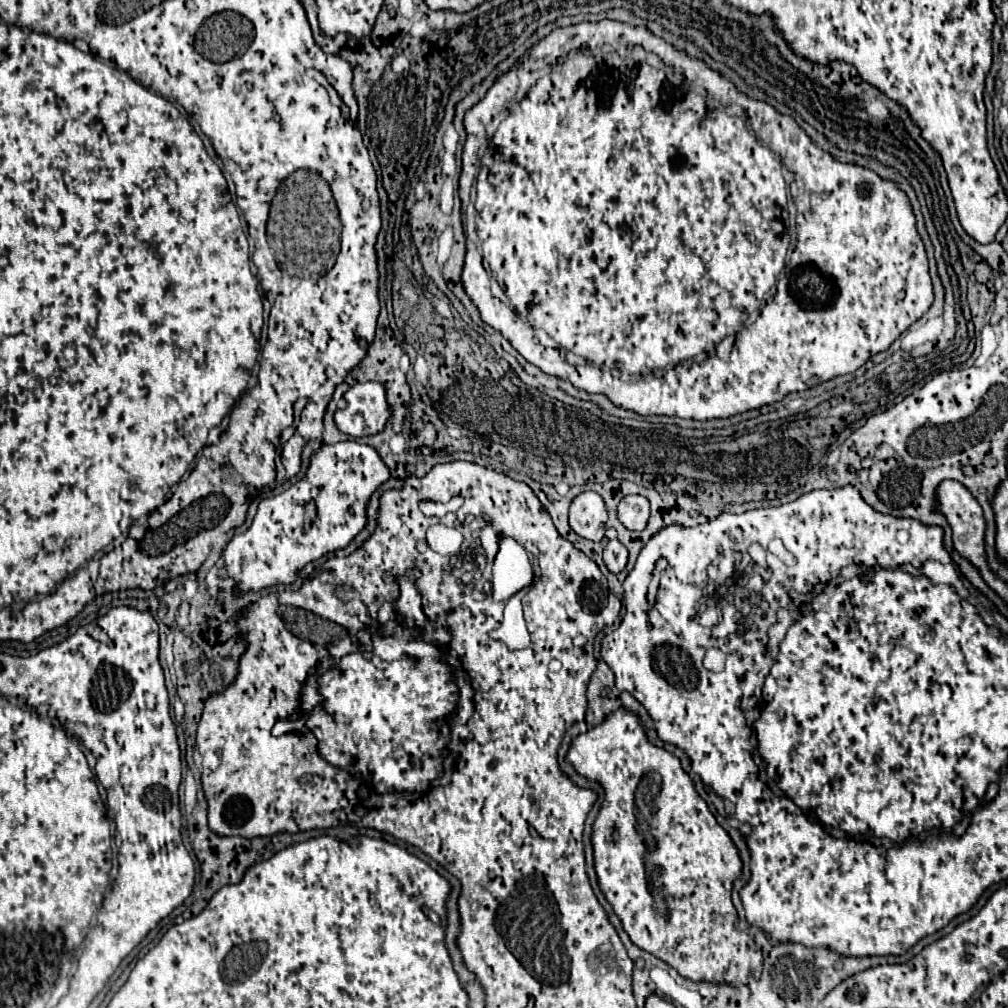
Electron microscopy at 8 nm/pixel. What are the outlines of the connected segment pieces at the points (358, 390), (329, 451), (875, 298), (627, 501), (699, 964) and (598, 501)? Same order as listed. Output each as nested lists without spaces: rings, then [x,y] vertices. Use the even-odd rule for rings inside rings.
[[[357,382],[345,392],[347,406],[335,412],[335,424],[349,436],[371,436],[385,430],[393,408],[387,402],[387,392],[381,382]]]
[[[355,440],[321,446],[321,450],[311,458],[311,466],[305,478],[289,486],[281,494],[263,500],[257,508],[251,528],[231,538],[225,548],[225,564],[219,568],[219,576],[235,580],[233,594],[243,594],[251,590],[259,592],[267,586],[277,584],[293,584],[301,568],[305,568],[313,560],[319,560],[323,554],[343,550],[367,526],[367,504],[373,492],[387,480],[389,468],[385,468],[385,462],[381,460],[381,456],[377,456],[373,448]]]
[[[603,20],[603,22],[599,22],[599,24],[593,24],[593,22],[583,22],[583,24],[575,24],[575,26],[567,26],[567,28],[557,28],[557,30],[555,30],[555,32],[553,32],[553,34],[551,34],[551,36],[549,36],[549,38],[545,38],[545,40],[543,40],[543,42],[541,42],[541,44],[543,44],[543,46],[545,46],[545,50],[547,50],[547,52],[543,52],[543,54],[541,54],[541,58],[551,58],[551,60],[549,60],[549,62],[551,62],[551,64],[549,64],[549,74],[547,74],[547,76],[543,76],[543,78],[541,78],[541,80],[539,80],[539,82],[537,82],[537,84],[535,84],[535,86],[533,86],[533,88],[531,88],[531,90],[529,90],[529,92],[527,92],[527,96],[525,96],[525,98],[523,98],[523,100],[521,100],[521,106],[519,106],[519,108],[517,108],[517,112],[511,112],[511,114],[509,114],[509,116],[507,116],[507,118],[505,118],[505,120],[503,120],[503,122],[501,122],[501,126],[499,126],[499,130],[497,130],[497,132],[495,132],[495,134],[493,134],[493,140],[491,140],[491,142],[493,142],[493,146],[495,146],[495,152],[489,152],[489,154],[487,154],[487,156],[485,156],[485,158],[483,158],[483,160],[481,160],[481,172],[479,172],[479,176],[477,176],[477,166],[476,166],[476,165],[478,165],[478,162],[479,162],[479,159],[480,159],[480,156],[479,156],[479,154],[478,154],[478,153],[477,153],[477,152],[478,152],[478,150],[479,150],[479,147],[480,147],[480,146],[481,146],[481,144],[483,144],[483,142],[485,142],[485,126],[487,126],[487,124],[489,124],[489,122],[491,122],[491,120],[493,120],[493,118],[495,118],[495,114],[499,114],[499,112],[503,112],[503,110],[505,110],[505,108],[509,108],[509,104],[513,104],[513,96],[517,96],[517,90],[519,90],[519,76],[517,76],[517,80],[515,80],[515,72],[517,72],[517,68],[515,68],[515,70],[513,70],[513,72],[511,72],[511,74],[509,74],[509,76],[505,76],[505,78],[503,78],[503,80],[499,80],[499,84],[495,84],[495,86],[493,86],[493,88],[491,88],[491,90],[489,90],[489,92],[487,92],[487,96],[485,96],[485,98],[483,98],[483,100],[481,100],[481,102],[479,102],[479,104],[477,104],[477,106],[473,106],[473,108],[471,108],[471,110],[469,110],[469,112],[467,112],[467,114],[465,114],[465,128],[467,128],[467,142],[465,142],[465,146],[463,146],[463,172],[461,172],[461,178],[459,178],[459,197],[460,197],[460,199],[461,199],[461,202],[462,202],[462,212],[463,212],[463,214],[462,214],[462,221],[463,221],[463,227],[464,227],[464,232],[465,232],[465,236],[466,236],[466,246],[467,246],[467,256],[465,256],[465,268],[463,268],[463,276],[461,276],[461,278],[463,278],[463,284],[465,284],[465,290],[467,290],[467,294],[469,294],[469,296],[471,296],[471,300],[473,300],[473,304],[475,304],[475,306],[477,306],[477,308],[479,308],[479,312],[481,312],[481,318],[483,318],[483,322],[487,322],[487,324],[489,324],[489,326],[493,326],[493,328],[495,328],[495,330],[499,330],[499,332],[501,332],[501,334],[503,334],[503,336],[505,336],[505,338],[507,338],[507,340],[509,340],[509,342],[511,342],[511,344],[513,344],[513,346],[515,346],[515,348],[517,348],[517,350],[519,350],[519,352],[521,352],[521,354],[523,354],[523,356],[525,356],[525,358],[527,358],[527,360],[529,360],[529,362],[531,362],[531,364],[535,364],[535,366],[537,366],[537,368],[541,368],[541,370],[543,370],[543,372],[545,372],[545,374],[551,374],[551,376],[559,376],[559,378],[565,378],[565,380],[569,380],[569,382],[571,382],[571,384],[573,384],[573,386],[577,386],[577,388],[581,388],[581,390],[585,390],[585,392],[601,392],[601,394],[605,394],[605,396],[609,396],[609,400],[611,400],[611,402],[615,402],[615,404],[617,404],[617,406],[623,406],[623,408],[627,408],[627,410],[633,410],[633,412],[637,412],[637,414],[643,414],[643,416],[647,416],[647,414],[665,414],[665,416],[677,416],[677,418],[695,418],[695,420],[713,420],[713,418],[727,418],[727,416],[733,416],[733,414],[739,414],[739,412],[747,412],[747,410],[751,410],[751,408],[761,408],[761,406],[765,406],[765,404],[771,404],[771,402],[777,402],[777,400],[781,400],[781,398],[785,398],[785,396],[787,396],[787,394],[791,394],[791,392],[801,392],[801,390],[807,390],[807,388],[813,388],[813,386],[817,386],[817,384],[821,384],[821,382],[827,382],[827,380],[831,380],[831,378],[835,378],[835,376],[841,376],[841,374],[849,374],[849,372],[855,372],[855,370],[857,370],[857,368],[859,368],[859,366],[863,366],[863,364],[865,364],[865,362],[867,362],[867,360],[869,360],[869,358],[871,358],[871,356],[875,356],[875,354],[879,354],[879,352],[883,352],[883,350],[887,350],[887,348],[889,348],[889,346],[891,346],[891,344],[893,344],[893,342],[895,342],[895,340],[897,340],[897,338],[899,338],[899,334],[901,334],[901,332],[905,332],[905,330],[907,330],[907,328],[909,328],[909,326],[911,326],[911,324],[913,324],[913,322],[915,322],[915,320],[919,320],[919,318],[921,318],[921,316],[923,316],[923,314],[925,314],[925,312],[927,312],[927,310],[929,310],[929,308],[931,308],[931,304],[933,304],[933,288],[931,288],[931,278],[929,278],[929,268],[927,268],[927,254],[925,254],[925,248],[923,248],[923,242],[921,242],[921,238],[919,238],[919,234],[917,234],[917,228],[915,228],[915,216],[913,216],[913,212],[911,212],[911,206],[909,206],[909,200],[907,200],[907,196],[905,196],[905,194],[903,194],[903,192],[901,192],[901,190],[897,190],[897,186],[895,186],[895,184],[893,184],[893,182],[885,182],[885,180],[881,180],[881,178],[879,178],[879,176],[877,176],[877,174],[873,174],[873,172],[871,172],[871,170],[863,170],[863,168],[859,168],[859,166],[851,166],[851,164],[841,164],[841,162],[835,162],[835,160],[833,160],[833,158],[831,158],[831,156],[829,156],[829,154],[825,154],[825,152],[821,152],[821,150],[819,150],[819,148],[817,148],[817,146],[815,146],[815,144],[813,144],[813,142],[811,142],[811,140],[809,140],[809,138],[807,138],[807,136],[805,136],[805,132],[803,132],[803,130],[801,130],[801,128],[799,128],[799,126],[797,126],[797,122],[795,122],[795,120],[793,120],[793,118],[791,118],[791,116],[781,116],[781,114],[777,114],[777,112],[775,112],[775,110],[773,110],[773,108],[771,108],[771,106],[767,106],[767,104],[763,104],[763,102],[757,102],[757,100],[749,100],[749,98],[747,98],[747,96],[745,96],[745,94],[739,94],[739,92],[737,92],[737,90],[735,90],[735,86],[733,86],[733,84],[731,84],[731,82],[727,82],[727,80],[723,80],[723,78],[721,78],[721,76],[719,76],[719,73],[717,73],[717,72],[716,72],[716,71],[714,71],[714,70],[713,70],[713,69],[711,69],[711,68],[710,68],[710,67],[709,67],[709,66],[707,66],[707,65],[706,65],[706,63],[705,63],[705,62],[697,62],[697,60],[689,60],[689,58],[687,58],[687,56],[685,56],[685,52],[677,52],[677,50],[675,50],[675,48],[673,48],[673,46],[669,46],[669,44],[667,44],[667,42],[665,42],[665,40],[661,40],[661,38],[655,38],[655,36],[653,36],[653,34],[651,34],[651,32],[649,32],[649,30],[647,30],[647,28],[633,28],[633,26],[629,26],[629,24],[623,24],[623,22],[615,22],[615,20]],[[705,88],[707,88],[707,92],[711,92],[711,98],[713,98],[713,100],[717,100],[717,102],[721,102],[721,104],[723,104],[723,106],[731,106],[731,104],[737,104],[737,106],[741,106],[741,108],[743,108],[743,110],[745,110],[745,116],[747,116],[747,120],[749,120],[749,124],[751,124],[751,120],[753,120],[753,126],[749,126],[749,128],[751,128],[751,130],[753,130],[753,132],[755,132],[755,136],[757,136],[757,140],[759,140],[759,142],[761,142],[761,144],[763,144],[763,146],[767,146],[767,148],[763,148],[763,146],[761,146],[761,144],[759,144],[759,142],[757,142],[757,140],[755,140],[755,138],[753,138],[753,136],[751,136],[751,134],[749,134],[749,130],[747,130],[747,126],[745,126],[745,122],[743,122],[743,120],[741,120],[741,118],[737,118],[737,116],[735,116],[735,118],[733,118],[733,116],[727,116],[727,114],[725,114],[725,112],[721,112],[721,110],[709,110],[709,108],[707,108],[707,104],[705,104],[705,98],[703,98],[703,96],[705,96]],[[771,152],[773,152],[773,154],[777,154],[777,156],[779,156],[779,158],[781,158],[781,162],[783,162],[783,164],[785,164],[785,166],[787,166],[787,170],[789,170],[789,172],[791,172],[791,174],[793,174],[793,182],[791,182],[791,196],[793,196],[793,202],[795,202],[795,204],[797,204],[797,238],[795,238],[795,244],[793,244],[793,250],[791,250],[791,260],[789,260],[789,268],[787,268],[787,272],[791,272],[791,286],[789,286],[789,288],[777,288],[777,290],[776,290],[776,289],[775,289],[775,288],[773,288],[773,289],[771,289],[771,286],[773,286],[773,284],[775,284],[775,280],[777,280],[777,276],[779,276],[779,272],[782,272],[782,270],[783,270],[783,269],[784,269],[784,267],[785,267],[785,265],[786,265],[786,263],[785,263],[785,258],[786,258],[786,256],[787,256],[787,253],[788,253],[788,252],[789,252],[789,251],[788,251],[788,250],[789,250],[789,247],[790,247],[790,246],[791,246],[791,242],[790,242],[790,236],[787,236],[787,232],[785,232],[785,220],[787,220],[787,194],[785,194],[785,186],[787,186],[787,184],[785,184],[785,180],[783,180],[783,174],[781,174],[781,164],[779,164],[779,160],[777,160],[777,158],[775,158],[775,156],[773,156],[773,154],[771,154]],[[476,176],[477,176],[477,202],[475,202],[475,206],[477,206],[477,210],[479,210],[479,216],[478,216],[478,212],[477,212],[477,210],[476,210],[476,209],[475,209],[475,207],[474,207],[474,203],[473,203],[473,197],[472,197],[472,194],[473,194],[473,190],[474,190],[474,184],[475,184],[475,181],[476,181]],[[476,217],[477,217],[477,232],[479,232],[479,238],[481,238],[481,248],[483,248],[483,260],[485,260],[485,262],[487,262],[487,266],[489,266],[489,268],[491,268],[491,272],[493,272],[493,276],[495,276],[495,278],[497,278],[497,282],[499,282],[499,284],[501,284],[501,286],[503,286],[503,288],[505,288],[505,294],[507,294],[507,298],[509,298],[509,304],[511,304],[511,306],[513,306],[513,308],[515,308],[515,310],[517,310],[517,312],[519,312],[519,314],[521,314],[521,316],[523,316],[523,318],[527,318],[527,322],[529,322],[529,324],[531,324],[531,326],[533,326],[533,328],[535,328],[535,330],[539,330],[539,328],[541,328],[541,330],[545,330],[545,332],[547,332],[547,334],[549,334],[549,336],[551,336],[551,338],[553,338],[553,340],[555,340],[555,344],[557,344],[557,346],[543,346],[543,344],[541,344],[541,342],[539,342],[539,338],[537,338],[537,334],[535,334],[535,330],[533,330],[533,328],[525,328],[525,324],[521,324],[521,316],[517,316],[517,312],[513,312],[513,308],[509,308],[509,304],[501,304],[501,300],[499,300],[499,298],[497,298],[497,296],[493,296],[493,292],[491,292],[491,280],[489,280],[489,271],[488,271],[488,269],[487,269],[487,267],[485,267],[485,266],[484,266],[484,265],[483,265],[483,261],[482,261],[482,254],[481,254],[481,250],[480,250],[480,248],[479,248],[479,246],[478,246],[478,237],[477,237],[477,233],[476,233],[476,231],[473,231],[473,228],[474,228],[474,227],[475,227],[475,220],[476,220]],[[799,270],[801,270],[801,272],[803,272],[803,270],[805,270],[805,272],[807,272],[807,270],[817,270],[817,272],[819,272],[819,274],[817,274],[817,280],[815,280],[815,278],[813,278],[813,276],[811,276],[811,280],[809,280],[809,276],[807,276],[807,274],[801,274],[801,272],[799,272]],[[765,294],[767,294],[767,295],[766,295],[766,297],[765,297],[765,299],[764,299],[764,302],[765,302],[765,301],[766,301],[766,300],[767,300],[767,299],[768,299],[768,298],[769,298],[769,297],[772,297],[772,296],[773,296],[773,295],[774,295],[774,294],[775,294],[775,296],[773,296],[773,298],[771,298],[771,300],[769,300],[769,302],[767,302],[767,304],[765,304],[765,306],[763,306],[763,308],[761,308],[761,300],[763,300],[763,296],[765,296]],[[757,308],[761,308],[761,310],[759,310],[759,316],[757,316],[757,318],[755,318],[755,322],[753,322],[753,324],[751,324],[751,326],[749,326],[749,328],[743,328],[743,326],[741,326],[741,320],[743,320],[743,318],[745,318],[745,316],[749,316],[749,312],[755,312],[755,310],[757,310]],[[733,332],[737,332],[737,340],[735,340],[735,342],[733,342],[733,348],[731,348],[731,356],[729,356],[729,366],[719,366],[719,364],[717,364],[717,362],[715,362],[715,360],[719,360],[719,358],[717,358],[717,352],[715,352],[715,346],[717,346],[717,344],[719,344],[719,338],[725,338],[725,336],[729,336],[729,334],[733,334]],[[563,348],[565,348],[565,350],[570,350],[570,351],[571,351],[571,352],[572,352],[572,353],[573,353],[573,354],[572,354],[572,356],[573,356],[573,355],[574,355],[574,356],[573,356],[573,357],[574,357],[574,358],[578,358],[578,359],[579,359],[579,360],[580,360],[580,362],[581,362],[581,364],[571,364],[571,362],[569,362],[569,360],[567,360],[567,356],[565,356],[565,352],[563,352]],[[695,356],[707,356],[707,360],[705,360],[705,362],[701,362],[701,366],[695,366],[695,364],[693,364],[693,366],[687,366],[687,364],[689,364],[689,360],[693,360],[693,358],[695,358]]]
[[[639,494],[625,496],[617,506],[619,522],[629,530],[643,530],[649,520],[649,500]]]
[[[617,708],[613,716],[605,716],[601,724],[573,740],[567,752],[567,762],[577,770],[577,774],[599,782],[605,790],[605,800],[591,834],[595,872],[601,892],[613,906],[631,942],[693,982],[745,986],[751,980],[757,980],[763,966],[763,954],[753,936],[735,930],[737,910],[731,902],[733,882],[743,872],[739,850],[697,794],[693,780],[681,766],[681,760],[665,748],[649,742],[645,728],[641,728],[641,716],[633,716],[633,712],[625,712],[625,708]],[[653,836],[661,836],[661,860],[645,860],[645,852],[651,854],[655,850]]]
[[[581,492],[569,508],[569,524],[581,538],[599,542],[605,536],[607,508],[597,492]]]

